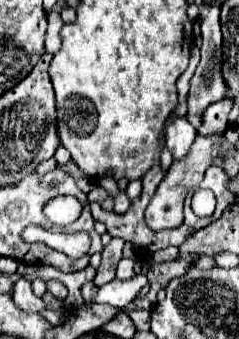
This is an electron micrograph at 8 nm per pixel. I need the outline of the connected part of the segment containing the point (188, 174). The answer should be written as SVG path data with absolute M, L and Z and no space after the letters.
M210 135L210 137L196 137L192 149L188 151L186 157L182 159L174 159L172 167L168 169L168 175L162 179L162 183L158 185L150 205L146 207L146 213L144 213L144 219L146 219L146 225L152 229L152 231L162 231L162 229L174 229L174 227L180 227L182 221L184 221L184 215L182 215L182 205L184 205L184 197L186 193L198 185L198 181L204 177L204 171L222 155L222 135Z

